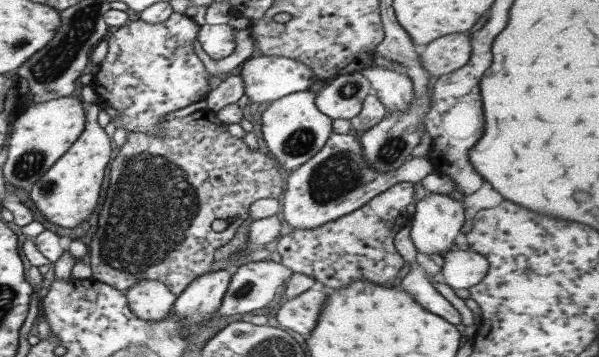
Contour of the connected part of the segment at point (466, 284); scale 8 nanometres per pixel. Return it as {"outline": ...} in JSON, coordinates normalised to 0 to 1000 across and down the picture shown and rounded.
{"outline":[[[791,700],[748,703],[740,714],[736,784],[755,807],[788,807],[811,773],[816,734]]]}

